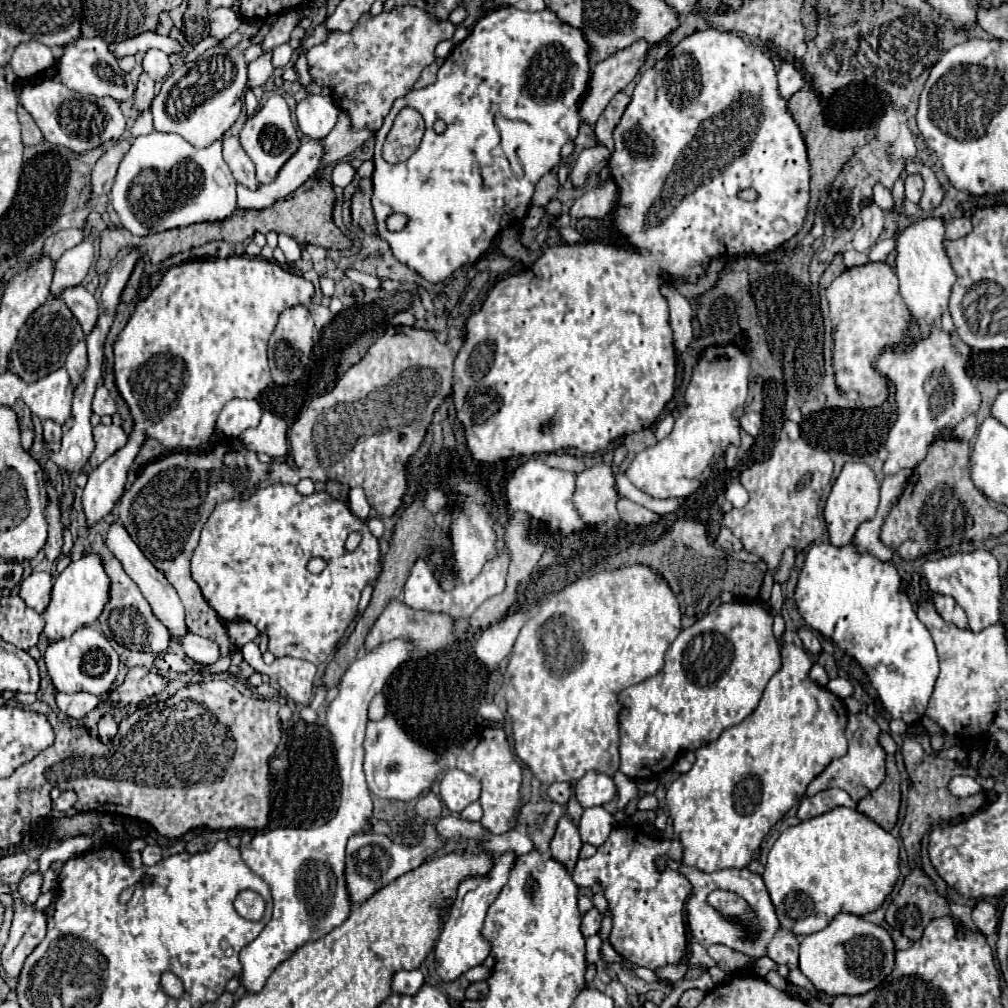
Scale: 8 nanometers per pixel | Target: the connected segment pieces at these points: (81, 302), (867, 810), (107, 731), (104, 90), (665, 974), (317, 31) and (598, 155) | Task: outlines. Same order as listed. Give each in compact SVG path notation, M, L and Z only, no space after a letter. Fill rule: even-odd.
M81 285L65 289L61 299L67 303L67 307L73 311L73 315L77 317L77 321L83 327L83 333L89 335L99 319L99 305L97 299Z
M887 755L885 759L885 781L877 791L865 795L857 803L857 811L873 819L877 825L881 825L885 831L891 831L897 823L897 813L901 805L901 793L899 793L899 771L895 765L893 755Z
M103 715L101 721L99 721L99 735L97 735L97 739L101 743L109 743L115 735L117 735L117 723L113 721L111 715Z
M95 37L95 39L75 39L69 43L69 47L63 47L61 57L57 59L57 75L61 83L73 91L79 91L83 95L95 95L95 97L115 97L117 101L127 101L135 93L135 85L131 83L129 73L121 71L117 65L117 59L109 51L109 45ZM97 67L103 67L103 75L97 73Z
M677 963L677 965L669 965L669 967L663 967L663 969L657 969L657 975L659 975L661 979L667 979L667 981L675 983L675 981L681 979L681 977L687 973L687 969L691 969L691 967L701 967L701 965L683 965L683 963Z
M319 23L317 27L313 27L309 33L307 33L309 37L305 39L307 43L303 45L303 51L307 51L309 47L313 47L313 45L319 45L319 43L323 43L325 39L327 39L327 31L325 31L325 23Z
M595 145L589 147L585 151L581 151L573 171L571 171L571 179L575 187L583 187L585 179L592 174L599 174L603 165L609 161L609 149L605 145Z

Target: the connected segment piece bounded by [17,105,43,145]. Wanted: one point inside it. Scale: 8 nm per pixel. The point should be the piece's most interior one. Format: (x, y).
(32, 135)

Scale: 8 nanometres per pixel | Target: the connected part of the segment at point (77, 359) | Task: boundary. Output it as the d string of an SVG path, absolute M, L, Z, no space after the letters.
M85 341L77 343L69 355L67 355L67 361L65 361L65 369L69 373L69 379L73 383L73 387L77 387L83 379L83 373L87 369L87 347L85 347Z

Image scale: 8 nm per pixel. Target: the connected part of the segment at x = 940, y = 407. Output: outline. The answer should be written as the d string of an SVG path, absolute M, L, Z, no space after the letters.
M935 327L909 349L887 349L881 353L877 371L891 381L897 401L897 421L887 435L889 457L883 463L885 475L895 475L903 467L913 469L925 459L927 447L943 429L955 427L961 419L975 415L979 409L979 391L967 375L967 363L955 351L951 335L941 327Z

